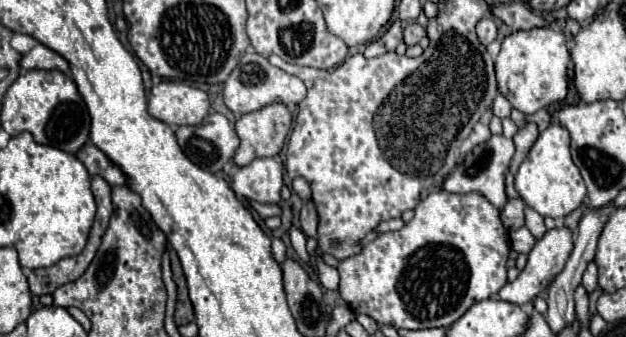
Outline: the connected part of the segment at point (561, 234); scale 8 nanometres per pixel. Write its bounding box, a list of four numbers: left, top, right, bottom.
[499,226,573,306]

